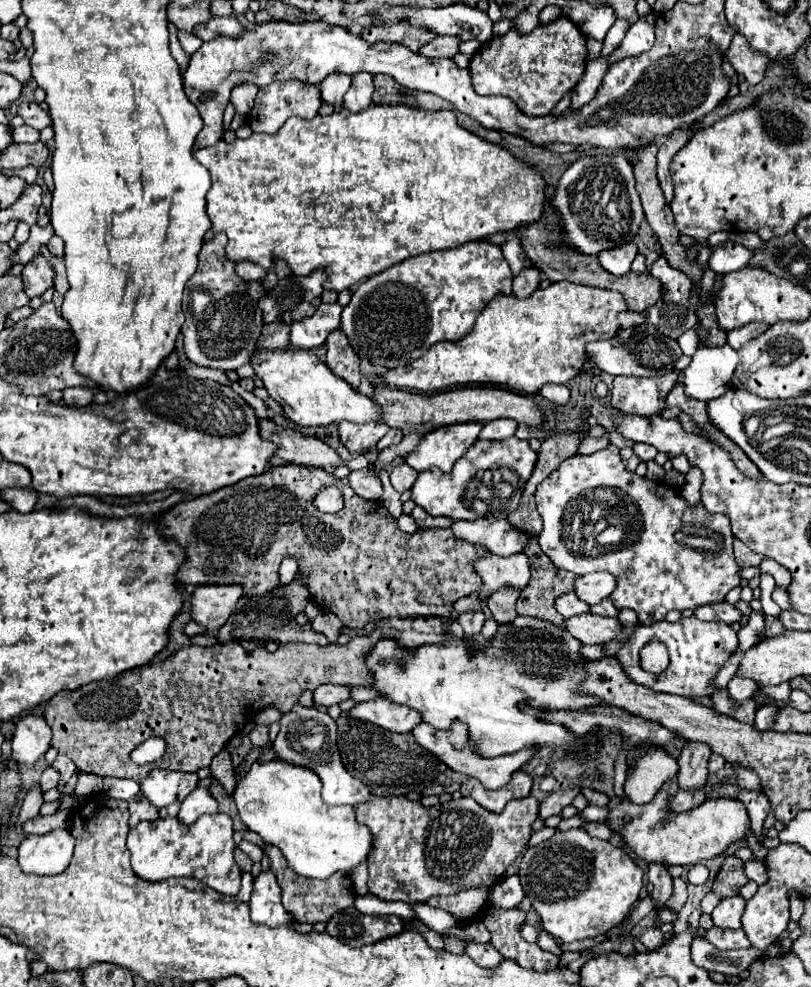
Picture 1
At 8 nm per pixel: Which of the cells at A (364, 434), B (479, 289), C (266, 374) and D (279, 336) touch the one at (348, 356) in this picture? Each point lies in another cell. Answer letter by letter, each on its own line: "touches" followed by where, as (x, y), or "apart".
A: apart
B: touches (349, 342)
C: touches (339, 375)
D: apart

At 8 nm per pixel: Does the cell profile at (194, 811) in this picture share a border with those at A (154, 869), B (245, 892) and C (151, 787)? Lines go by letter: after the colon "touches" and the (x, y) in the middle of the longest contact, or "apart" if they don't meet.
A: touches (196, 820)
B: apart
C: touches (189, 793)

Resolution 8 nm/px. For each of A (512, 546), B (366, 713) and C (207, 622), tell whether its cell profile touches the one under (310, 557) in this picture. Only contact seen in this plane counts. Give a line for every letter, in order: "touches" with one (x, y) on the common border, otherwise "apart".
A: touches (467, 541)
B: apart
C: touches (224, 584)

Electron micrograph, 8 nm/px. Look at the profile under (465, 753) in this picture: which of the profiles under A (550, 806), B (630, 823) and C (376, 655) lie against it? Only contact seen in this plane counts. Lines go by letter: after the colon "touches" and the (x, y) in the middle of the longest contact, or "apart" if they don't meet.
A: apart
B: apart
C: touches (467, 740)

